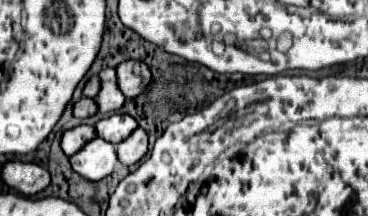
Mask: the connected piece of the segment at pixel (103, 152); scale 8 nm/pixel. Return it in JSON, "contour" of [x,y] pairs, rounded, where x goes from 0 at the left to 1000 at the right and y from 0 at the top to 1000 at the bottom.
{"contour":[[[269,634],[242,653],[220,699],[209,699],[193,727],[198,782],[242,838],[274,838],[291,810],[302,810],[313,755],[318,755],[313,681]]]}

